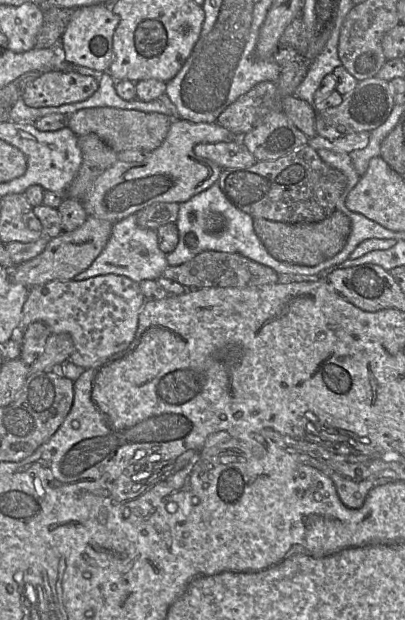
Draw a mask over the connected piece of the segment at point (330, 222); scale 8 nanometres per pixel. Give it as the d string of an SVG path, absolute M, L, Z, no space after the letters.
M339 210L314 223L283 223L253 218L254 230L276 260L300 266L315 266L337 255L346 245L352 230L351 219Z

